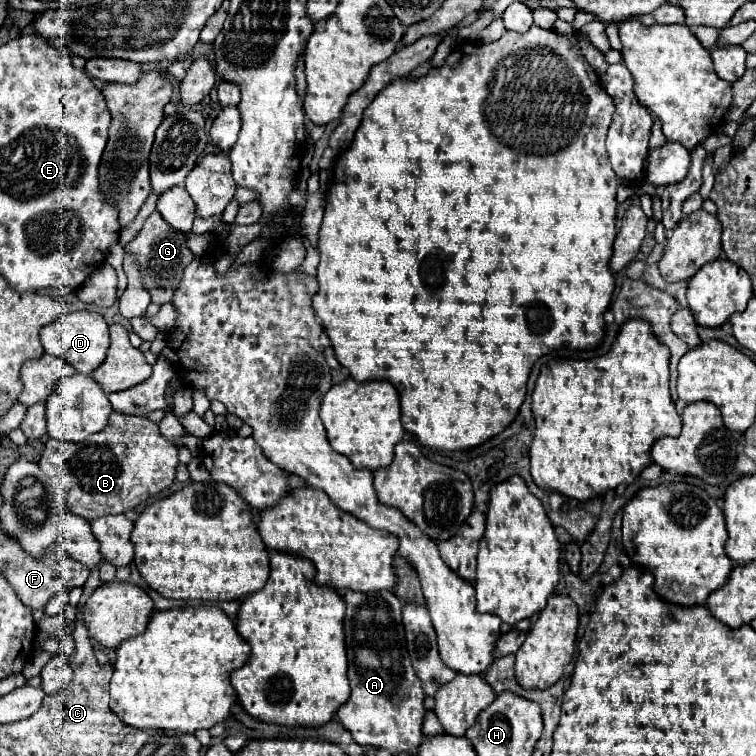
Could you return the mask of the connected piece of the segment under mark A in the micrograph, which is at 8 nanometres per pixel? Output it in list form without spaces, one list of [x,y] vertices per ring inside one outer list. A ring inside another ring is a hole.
[[[346,591],[346,619],[344,619],[344,633],[346,633],[346,653],[348,653],[348,679],[352,687],[350,699],[340,705],[336,717],[340,723],[354,735],[354,741],[360,745],[374,745],[384,747],[392,755],[400,753],[416,753],[418,741],[422,741],[422,717],[424,717],[424,691],[420,687],[420,679],[410,663],[406,641],[404,641],[404,627],[402,627],[402,603],[392,591]]]

